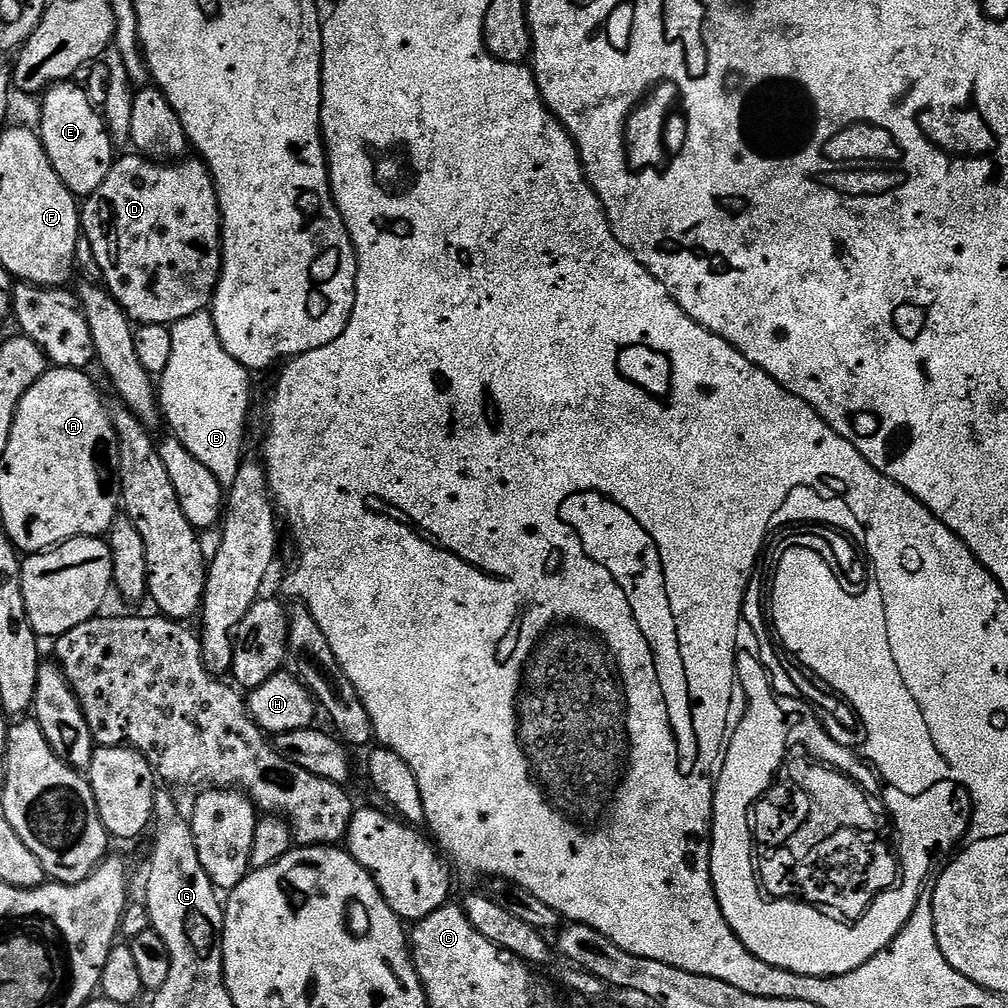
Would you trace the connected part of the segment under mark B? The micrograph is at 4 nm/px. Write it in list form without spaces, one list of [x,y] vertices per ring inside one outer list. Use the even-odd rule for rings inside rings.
[[[204,309],[189,318],[180,319],[178,323],[171,325],[171,330],[169,365],[158,378],[157,399],[161,417],[172,430],[173,439],[182,442],[186,450],[214,474],[219,484],[228,489],[234,484],[244,461],[242,450],[252,398],[251,373],[237,359],[227,354],[218,338],[211,311]]]

